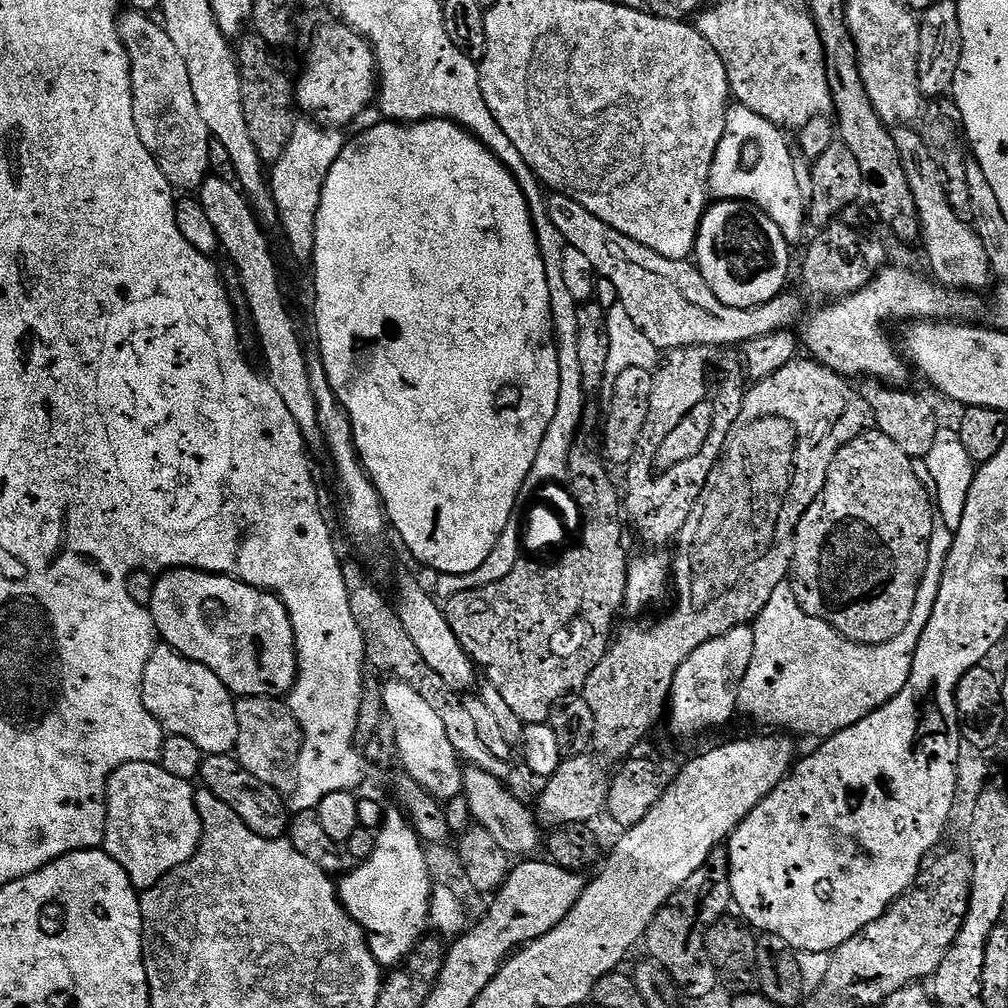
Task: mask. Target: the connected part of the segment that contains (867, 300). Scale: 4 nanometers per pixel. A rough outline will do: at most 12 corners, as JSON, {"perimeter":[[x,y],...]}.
{"perimeter":[[885,266],[802,332],[845,378],[900,386],[910,368],[884,324],[976,322],[983,302]]}

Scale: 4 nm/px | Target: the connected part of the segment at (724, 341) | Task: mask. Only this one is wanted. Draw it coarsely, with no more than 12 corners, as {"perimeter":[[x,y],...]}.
{"perimeter":[[552,194],[550,220],[658,349],[743,346],[800,300],[726,306],[695,263]]}

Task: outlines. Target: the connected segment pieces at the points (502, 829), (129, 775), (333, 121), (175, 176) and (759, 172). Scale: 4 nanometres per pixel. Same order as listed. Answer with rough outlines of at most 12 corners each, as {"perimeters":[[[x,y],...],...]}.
{"perimeters":[[[462,772],[473,821],[509,857],[528,858],[542,828],[498,778]],[[159,763],[108,780],[102,848],[138,890],[200,849],[197,789]],[[343,22],[312,40],[301,113],[352,124],[378,96],[376,53]],[[125,11],[134,126],[173,189],[210,172],[190,70],[151,15]],[[729,107],[710,170],[716,200],[761,208],[790,242],[806,198],[785,133]]]}

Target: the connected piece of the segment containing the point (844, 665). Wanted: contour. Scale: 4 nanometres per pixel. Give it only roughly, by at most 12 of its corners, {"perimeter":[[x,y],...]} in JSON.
{"perimeter":[[937,514],[906,630],[855,644],[780,584],[739,715],[827,738],[906,686],[950,554]]}

